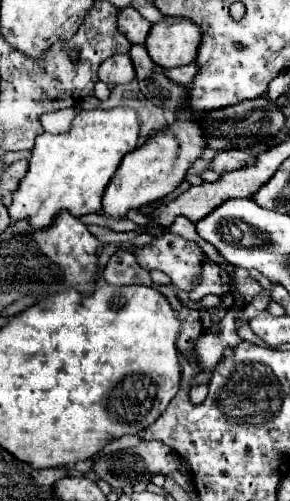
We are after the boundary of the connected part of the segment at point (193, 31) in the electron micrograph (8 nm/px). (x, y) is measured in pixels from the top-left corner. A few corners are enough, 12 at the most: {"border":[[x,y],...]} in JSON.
{"border":[[186,18],[156,22],[146,38],[162,68],[194,62],[200,26]]}

